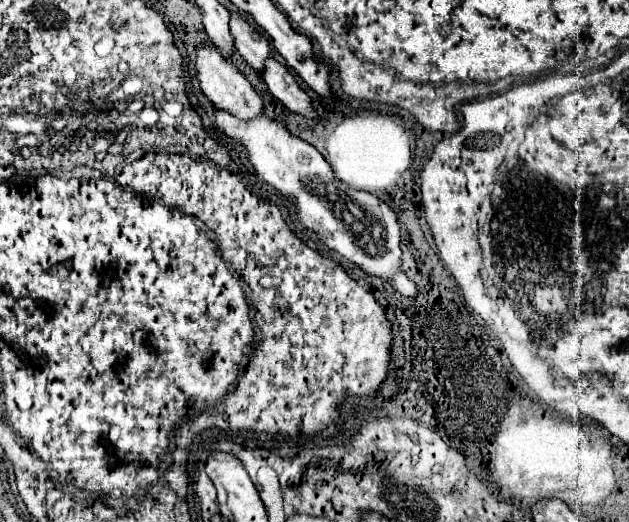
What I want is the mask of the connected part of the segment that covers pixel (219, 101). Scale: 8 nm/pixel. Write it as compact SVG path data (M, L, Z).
M198 46L196 52L198 52L196 78L200 82L202 92L214 106L230 110L240 118L252 118L252 116L262 114L262 98L256 94L256 90L250 86L244 74L230 60L226 60L220 52L216 52L216 48L208 48L208 46Z

